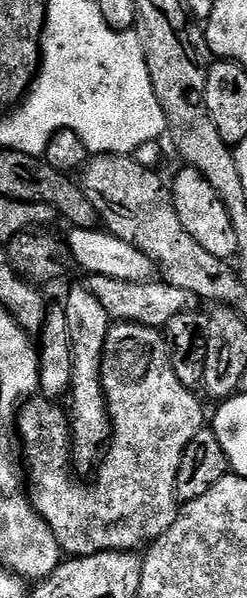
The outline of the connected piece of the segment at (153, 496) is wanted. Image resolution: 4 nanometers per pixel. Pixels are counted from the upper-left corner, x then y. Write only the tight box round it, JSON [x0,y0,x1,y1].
[17,322,205,558]

